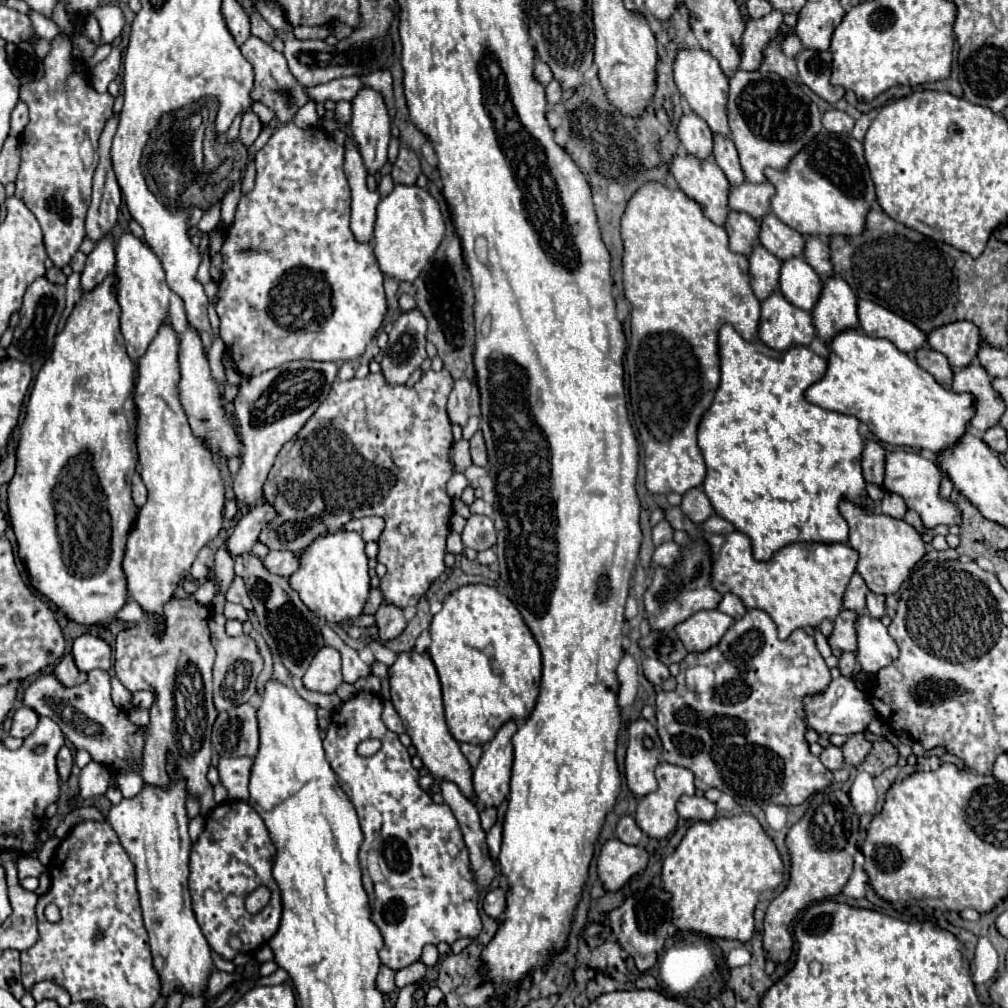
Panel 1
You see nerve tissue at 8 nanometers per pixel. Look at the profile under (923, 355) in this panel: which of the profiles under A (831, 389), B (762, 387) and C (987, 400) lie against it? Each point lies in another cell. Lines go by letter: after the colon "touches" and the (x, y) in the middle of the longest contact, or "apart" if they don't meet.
A: touches (929, 373)
B: apart
C: touches (951, 379)

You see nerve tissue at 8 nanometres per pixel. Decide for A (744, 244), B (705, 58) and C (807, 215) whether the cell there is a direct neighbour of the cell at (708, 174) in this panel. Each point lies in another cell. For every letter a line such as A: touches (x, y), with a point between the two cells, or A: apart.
A: touches (726, 218)
B: apart
C: apart

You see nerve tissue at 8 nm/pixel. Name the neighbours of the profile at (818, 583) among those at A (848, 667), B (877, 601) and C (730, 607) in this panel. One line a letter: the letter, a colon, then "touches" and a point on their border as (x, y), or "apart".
A: apart
B: apart
C: touches (737, 596)

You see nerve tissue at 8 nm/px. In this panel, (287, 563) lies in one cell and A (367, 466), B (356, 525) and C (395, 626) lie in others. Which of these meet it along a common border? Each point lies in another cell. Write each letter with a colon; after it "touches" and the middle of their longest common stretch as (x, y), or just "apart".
A: touches (284, 550)
B: apart
C: apart

